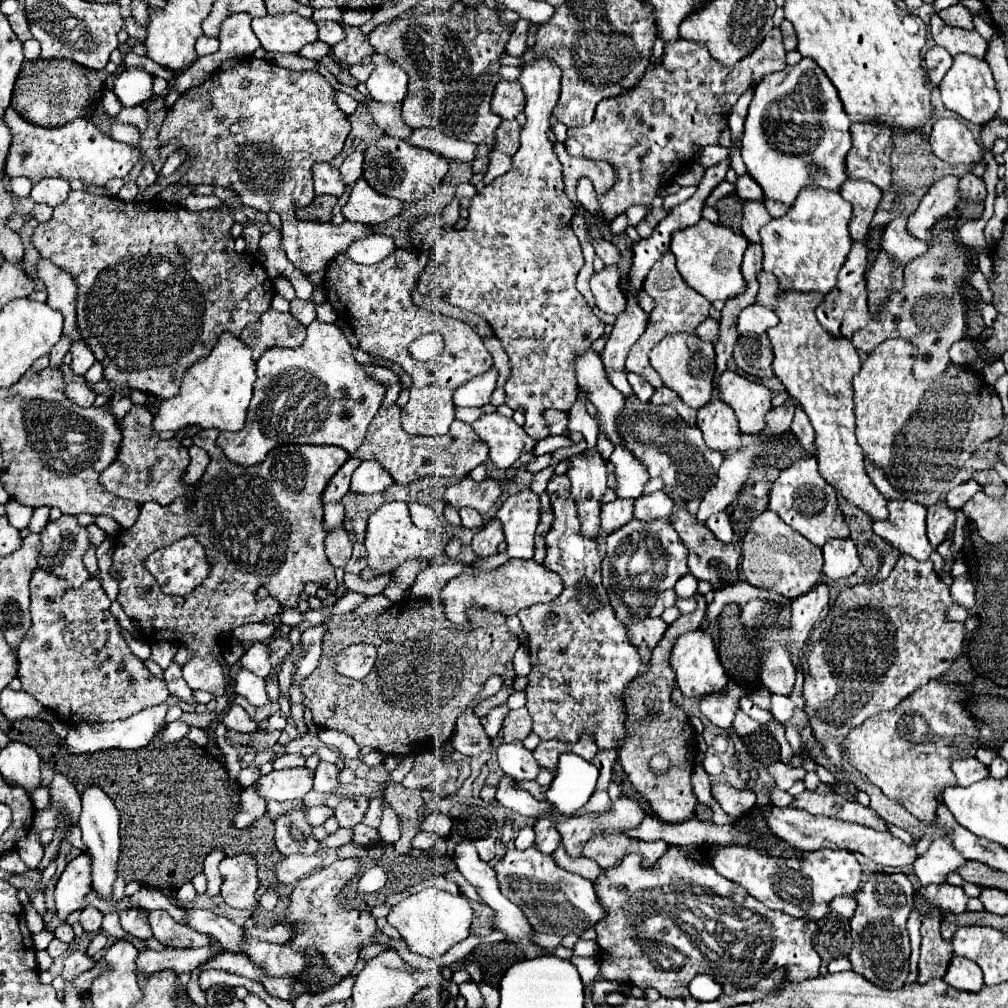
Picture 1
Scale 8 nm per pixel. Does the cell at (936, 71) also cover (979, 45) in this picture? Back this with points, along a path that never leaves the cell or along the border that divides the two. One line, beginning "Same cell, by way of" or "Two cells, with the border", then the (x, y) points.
Two cells, with the border (936, 45), (941, 46), (941, 48), (944, 48), (953, 57)

